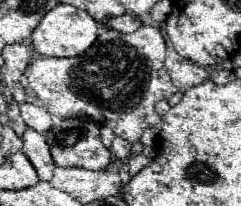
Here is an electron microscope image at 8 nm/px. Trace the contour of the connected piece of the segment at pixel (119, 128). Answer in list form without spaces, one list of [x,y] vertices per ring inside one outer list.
[[[141,25],[129,35],[109,27],[81,55],[37,57],[29,63],[25,77],[49,113],[57,117],[85,113],[133,143],[147,125],[159,125],[161,117],[155,113],[155,103],[179,91],[165,65],[165,57],[167,43],[157,27]]]

